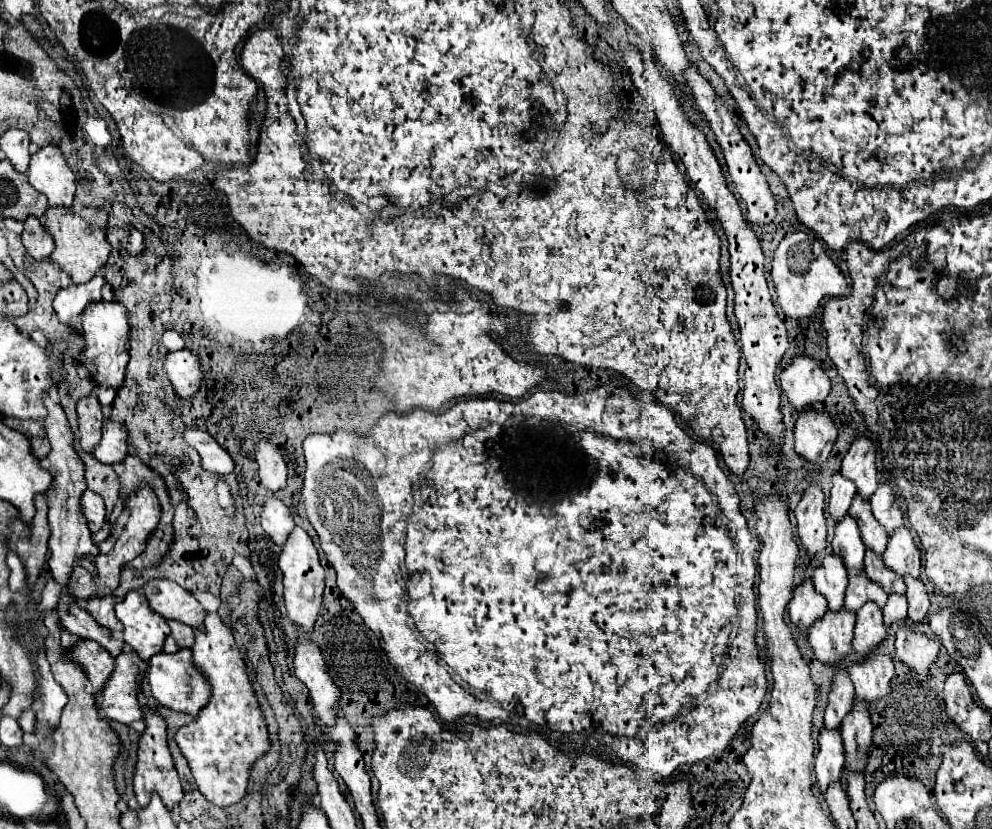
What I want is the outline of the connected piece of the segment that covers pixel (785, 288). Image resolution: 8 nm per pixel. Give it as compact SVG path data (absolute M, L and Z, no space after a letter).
M796 231L782 239L778 249L774 251L770 277L778 295L778 305L788 319L808 319L820 307L824 297L844 297L850 293L848 283L842 271L832 263L832 259L824 251L824 243L808 231Z

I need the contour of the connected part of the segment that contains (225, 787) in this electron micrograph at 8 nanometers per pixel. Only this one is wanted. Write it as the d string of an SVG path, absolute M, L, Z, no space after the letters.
M206 613L204 627L194 629L194 639L192 663L206 677L212 691L206 707L200 709L196 719L178 729L176 743L188 759L202 795L218 807L228 807L244 797L250 765L268 751L268 731L254 689L248 683L246 665L232 629L218 613Z

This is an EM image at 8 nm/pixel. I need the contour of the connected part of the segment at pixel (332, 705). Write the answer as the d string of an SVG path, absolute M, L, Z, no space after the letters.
M306 637L296 639L294 671L296 677L308 687L310 699L322 723L328 727L334 725L334 709L338 711L340 691L334 685L332 677L328 675L328 667L324 663L322 651L318 651L318 647Z

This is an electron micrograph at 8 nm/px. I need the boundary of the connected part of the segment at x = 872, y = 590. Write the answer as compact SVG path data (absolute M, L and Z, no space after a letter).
M860 573L860 575L848 579L848 589L846 589L844 607L846 607L846 611L856 613L866 601L874 601L880 609L884 609L886 597L888 597L888 595L886 595L876 583L872 583L872 581L866 577L866 573Z

